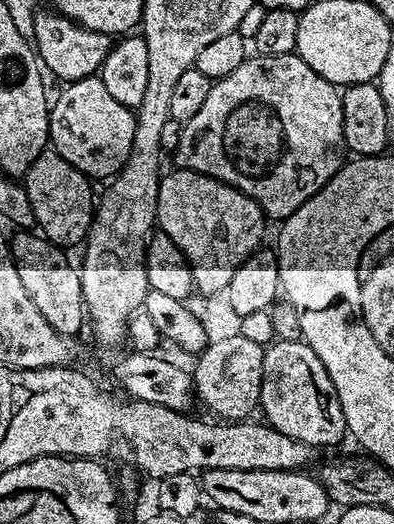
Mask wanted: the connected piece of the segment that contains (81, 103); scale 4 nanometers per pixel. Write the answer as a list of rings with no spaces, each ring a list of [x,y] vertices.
[[[99,76],[69,82],[63,88],[57,98],[55,95],[48,112],[51,149],[89,179],[111,179],[119,174],[132,151],[135,113],[110,96]]]

